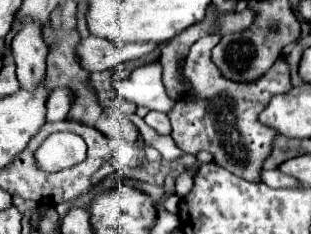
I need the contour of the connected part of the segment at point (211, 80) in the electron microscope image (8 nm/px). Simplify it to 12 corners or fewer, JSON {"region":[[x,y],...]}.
{"region":[[198,39],[192,97],[168,111],[174,143],[260,183],[274,129],[258,113],[292,89],[284,55],[250,85],[224,79]]}

